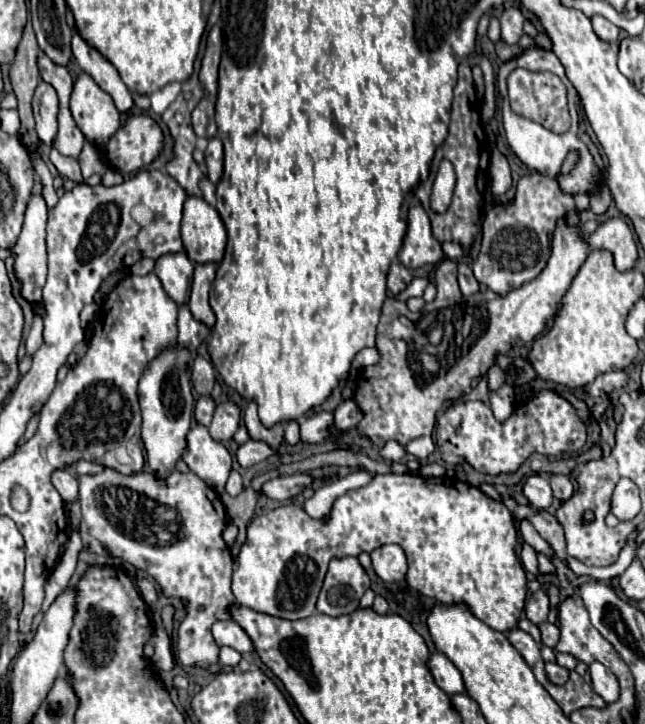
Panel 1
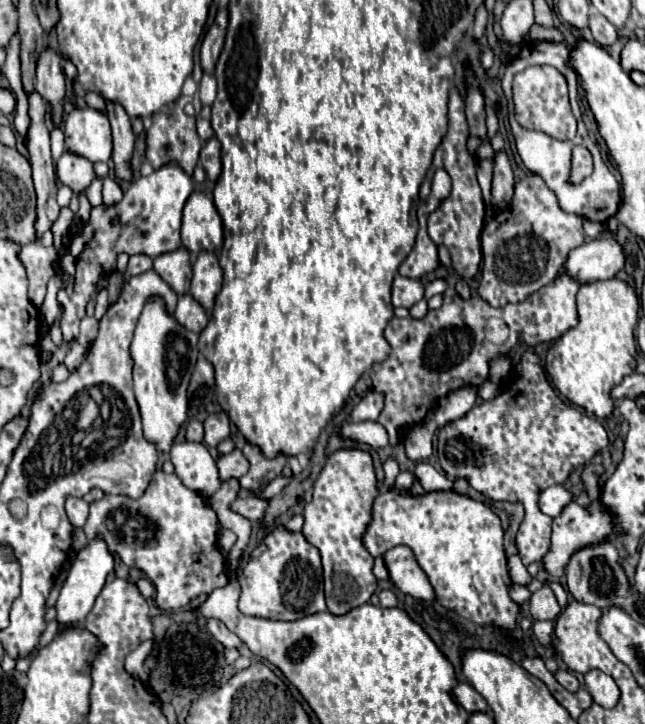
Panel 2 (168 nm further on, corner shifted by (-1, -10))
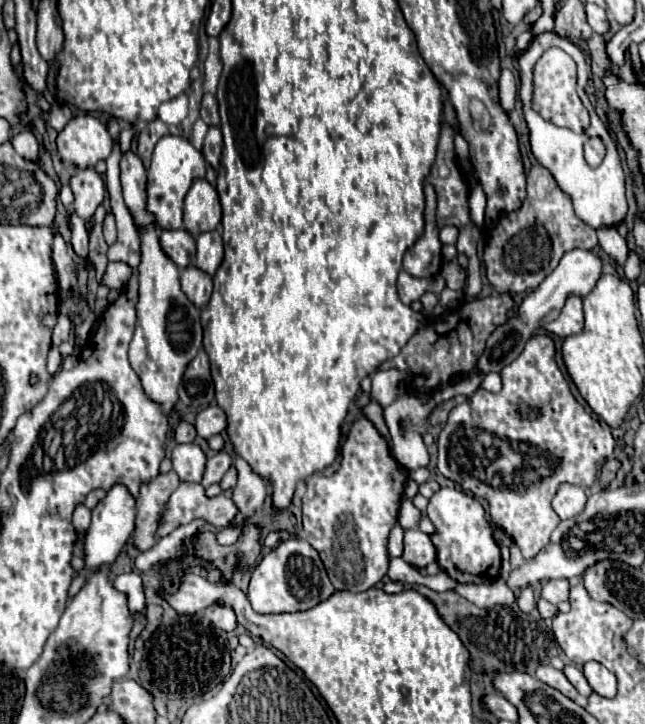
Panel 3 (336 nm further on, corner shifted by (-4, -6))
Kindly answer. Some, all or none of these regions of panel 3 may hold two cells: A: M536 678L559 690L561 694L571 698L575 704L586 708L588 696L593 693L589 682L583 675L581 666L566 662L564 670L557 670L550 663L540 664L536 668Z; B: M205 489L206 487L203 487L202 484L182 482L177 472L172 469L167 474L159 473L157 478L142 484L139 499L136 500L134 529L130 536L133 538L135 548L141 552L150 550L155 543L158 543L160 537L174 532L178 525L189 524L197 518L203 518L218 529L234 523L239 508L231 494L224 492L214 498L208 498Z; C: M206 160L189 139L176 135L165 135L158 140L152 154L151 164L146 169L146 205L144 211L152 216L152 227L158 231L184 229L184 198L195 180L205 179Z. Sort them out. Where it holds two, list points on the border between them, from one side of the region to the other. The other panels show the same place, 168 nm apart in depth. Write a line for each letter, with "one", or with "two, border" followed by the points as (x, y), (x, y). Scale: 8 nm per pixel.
A: two, border (561, 671), (566, 679), (582, 695), (587, 697)
B: two, border (181, 480), (169, 496), (165, 513), (157, 528), (157, 535), (159, 537)
C: one

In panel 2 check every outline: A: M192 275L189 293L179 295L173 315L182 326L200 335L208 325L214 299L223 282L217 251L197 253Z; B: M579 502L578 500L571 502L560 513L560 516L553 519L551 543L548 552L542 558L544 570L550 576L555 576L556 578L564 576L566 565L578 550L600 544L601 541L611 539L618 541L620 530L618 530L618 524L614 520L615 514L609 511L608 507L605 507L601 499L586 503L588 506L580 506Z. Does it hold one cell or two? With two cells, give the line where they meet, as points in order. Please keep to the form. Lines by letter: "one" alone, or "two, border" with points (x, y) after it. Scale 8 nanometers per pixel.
A: two, border (189, 292), (199, 303), (209, 314)
B: one

